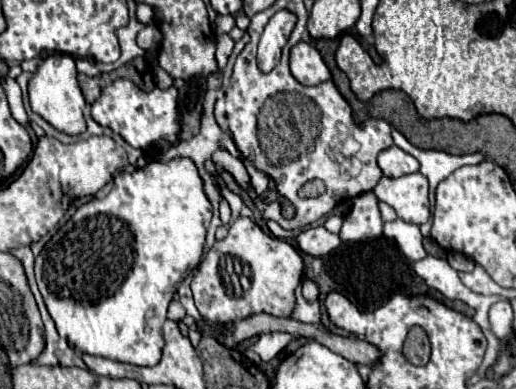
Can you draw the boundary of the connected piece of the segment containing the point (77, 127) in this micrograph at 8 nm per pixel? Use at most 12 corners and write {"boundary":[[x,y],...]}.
{"boundary":[[47,55],[29,81],[31,109],[67,135],[85,131],[71,55]]}

